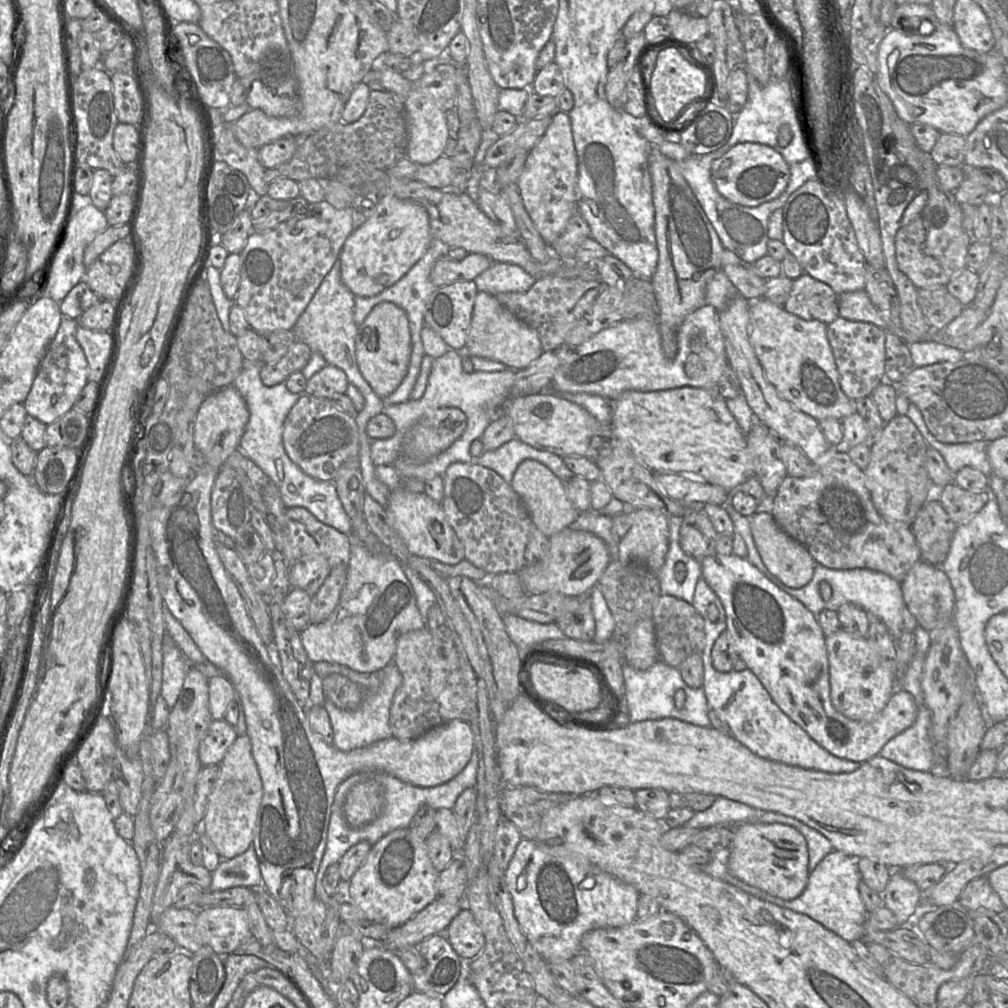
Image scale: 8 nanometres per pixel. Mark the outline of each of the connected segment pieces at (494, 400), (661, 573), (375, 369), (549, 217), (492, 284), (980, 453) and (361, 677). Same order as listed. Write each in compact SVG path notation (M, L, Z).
M449 349L443 356L432 360L431 372L424 395L417 400L408 400L399 404L386 404L381 413L392 419L395 424L395 433L389 438L371 439L371 460L377 467L380 465L393 464L400 455L402 442L412 426L420 419L439 408L459 408L470 423L469 414L476 415L476 424L484 424L485 430L488 425L502 413L503 405L510 398L516 377L516 370L507 368L503 371L464 372L462 357L457 350Z
M670 516L669 545L665 562L657 572L660 594L674 596L691 604L697 581L701 577L700 562L686 555L680 547L679 533L683 518Z
M380 303L358 326L355 339L357 365L363 378L381 399L393 393L405 378L411 350L411 332L407 313L394 303Z
M557 110L543 136L527 154L524 169L516 182L524 207L542 239L549 246L564 232L569 219L576 213L578 205L576 186L578 179L578 157L575 150L571 121L568 113Z
M493 262L487 270L474 279L478 292L487 292L492 295L527 292L536 281L536 278L520 266L500 262Z
M910 402L906 415L918 428L929 447L936 449L944 458L953 473L964 467L975 468L987 477L992 474L987 447L991 441L974 441L967 443L948 444L938 441L927 428L918 407Z
M322 661L314 663L314 672L321 679L330 674L338 673L365 689L365 697L355 710L340 709L332 701L325 698L323 706L328 713L333 729L333 747L341 752L349 752L392 737L389 725L390 707L395 692L403 681L403 677L393 661L383 669L372 673L360 673L344 665Z

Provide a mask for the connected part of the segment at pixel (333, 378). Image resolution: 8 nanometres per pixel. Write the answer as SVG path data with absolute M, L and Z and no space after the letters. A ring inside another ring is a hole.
M327 364L307 380L304 393L332 399L334 396L344 394L348 385L345 372L336 366Z

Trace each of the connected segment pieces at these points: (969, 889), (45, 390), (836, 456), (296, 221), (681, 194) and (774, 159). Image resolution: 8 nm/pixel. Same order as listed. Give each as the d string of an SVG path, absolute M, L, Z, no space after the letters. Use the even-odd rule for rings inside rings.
M987 876L978 877L966 884L957 903L966 911L986 908L999 914L1006 909Z
M62 317L59 328L50 342L38 367L36 377L23 405L27 415L49 425L74 406L74 403L88 381L88 362L84 351L76 340L78 319Z
M831 447L811 463L811 474L803 478L787 475L774 495L770 513L779 527L806 547L814 561L826 568L866 568L882 572L901 583L911 566L921 559L910 525L884 518L875 508L866 487L865 474L844 448Z
M327 201L308 204L304 211L279 224L267 232L254 232L249 235L241 251L240 285L234 303L244 311L249 327L258 334L277 330L292 330L305 311L326 275L340 259L342 248L354 232L354 207L336 209Z
M658 145L651 146L648 161L658 248L658 263L651 283L658 304L662 352L667 359L672 360L678 351L678 329L689 314L706 304L706 286L721 270L724 247L702 206L681 174L678 162L663 155Z
M744 142L734 145L711 165L711 178L717 191L727 200L755 207L777 198L787 187L790 165L770 146Z

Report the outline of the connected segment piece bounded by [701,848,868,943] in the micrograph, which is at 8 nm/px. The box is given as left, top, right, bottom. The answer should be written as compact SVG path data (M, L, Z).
M729 848L712 852L710 861L706 865L701 866L702 870L710 876L723 880L761 900L805 914L848 943L854 940L864 939L864 923L867 919L868 912L865 909L858 890L861 875L855 859L845 855L841 851L833 849L833 851L827 854L818 863L816 868L809 873L804 891L794 899L783 900L732 876L728 870L729 855Z

